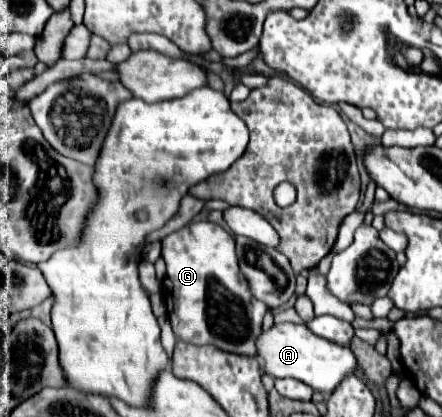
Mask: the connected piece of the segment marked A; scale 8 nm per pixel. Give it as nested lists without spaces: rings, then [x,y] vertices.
[[[274,324],[268,332],[262,332],[258,356],[264,358],[264,372],[274,378],[296,378],[322,394],[332,394],[344,378],[356,376],[358,372],[358,358],[350,348],[312,334],[306,324]]]

